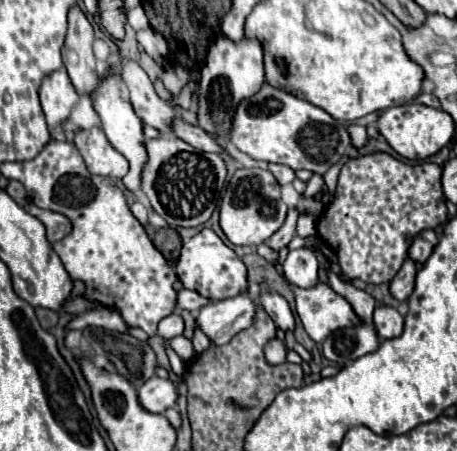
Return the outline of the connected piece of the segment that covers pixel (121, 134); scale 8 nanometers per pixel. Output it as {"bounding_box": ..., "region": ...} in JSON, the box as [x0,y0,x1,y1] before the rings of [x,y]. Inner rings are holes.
{"bounding_box":[91,71,147,193],"region":[[[109,71],[107,75],[99,75],[97,79],[97,87],[91,91],[91,101],[93,107],[101,119],[101,129],[105,131],[109,143],[129,161],[129,173],[123,177],[123,185],[137,193],[141,189],[141,171],[147,163],[147,149],[145,149],[145,135],[143,135],[143,121],[141,117],[137,117],[137,113],[133,111],[133,105],[129,101],[125,101],[121,97],[121,77],[113,71]]]}

